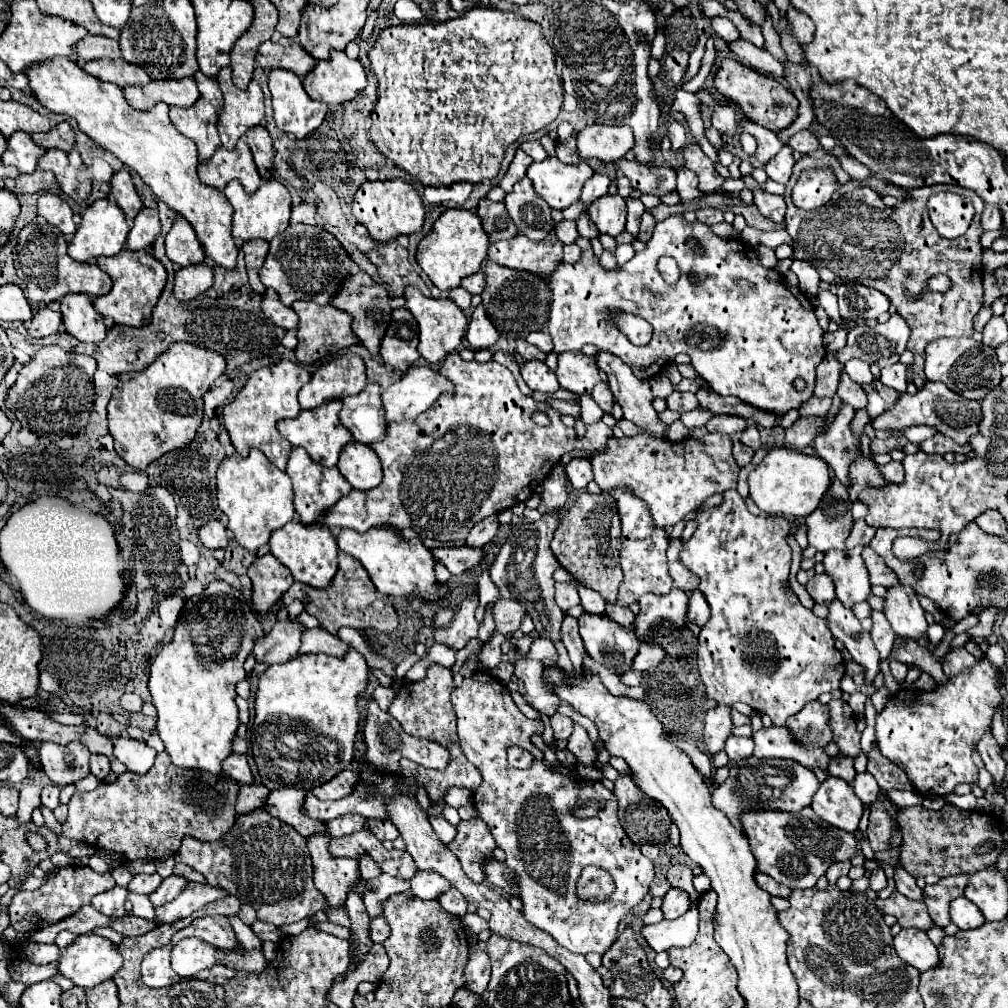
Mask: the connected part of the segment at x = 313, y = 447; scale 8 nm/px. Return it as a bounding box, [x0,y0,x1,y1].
[278,400,352,466]

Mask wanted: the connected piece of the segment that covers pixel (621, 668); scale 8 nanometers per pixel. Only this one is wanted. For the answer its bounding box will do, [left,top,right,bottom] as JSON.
[578,612,636,674]

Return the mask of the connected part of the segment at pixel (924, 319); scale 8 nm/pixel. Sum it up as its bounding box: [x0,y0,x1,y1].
[784,150,984,390]

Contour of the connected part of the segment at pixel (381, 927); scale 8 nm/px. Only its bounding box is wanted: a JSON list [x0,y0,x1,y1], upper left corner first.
[370,916,390,942]

